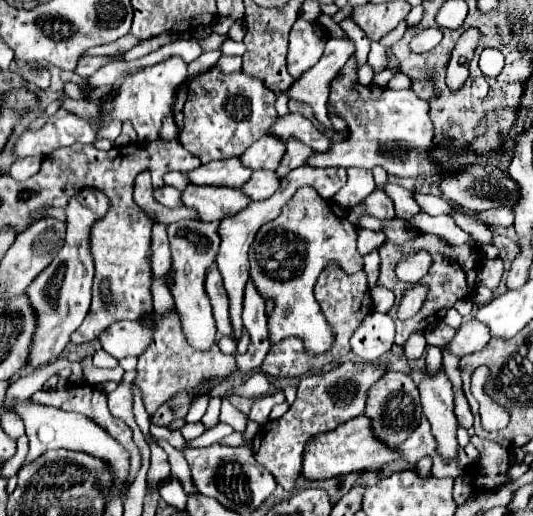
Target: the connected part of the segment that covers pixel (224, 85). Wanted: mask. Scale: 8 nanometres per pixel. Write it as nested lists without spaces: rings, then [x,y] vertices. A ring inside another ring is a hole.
[[[209,68],[187,78],[175,94],[173,118],[179,128],[179,142],[203,164],[243,154],[251,142],[267,134],[271,122],[277,118],[275,92],[271,92],[263,80],[241,70],[223,74],[219,68]]]

